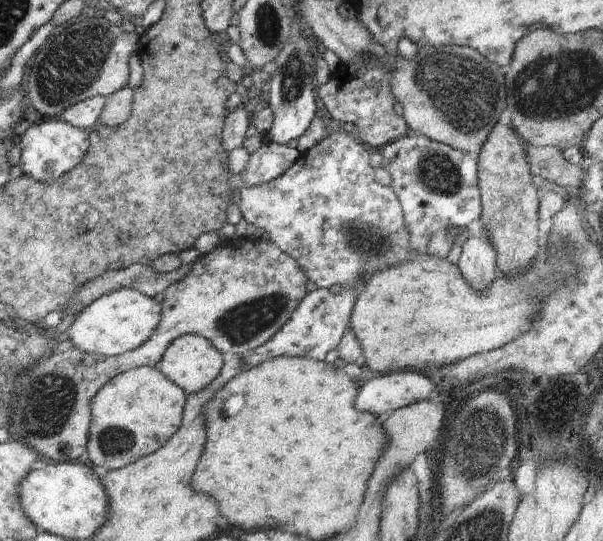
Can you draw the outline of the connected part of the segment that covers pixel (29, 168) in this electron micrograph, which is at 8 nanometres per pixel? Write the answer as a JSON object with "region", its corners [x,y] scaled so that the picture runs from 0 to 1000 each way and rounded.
{"region":[[[95,216],[48,235],[28,257],[28,262],[35,275],[33,307],[38,314],[36,322],[50,325],[61,336],[81,338],[134,303],[141,283],[146,279],[151,250],[146,240],[123,235]]]}

